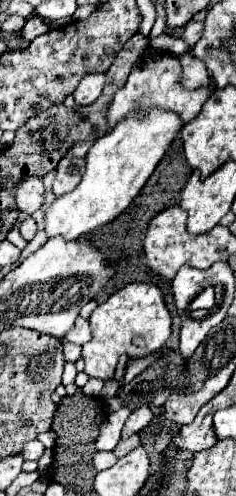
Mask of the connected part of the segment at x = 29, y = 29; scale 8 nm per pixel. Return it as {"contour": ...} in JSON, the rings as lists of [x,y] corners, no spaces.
{"contour":[[[31,16],[31,18],[27,18],[27,24],[25,24],[25,28],[23,28],[21,34],[23,34],[27,40],[33,40],[33,38],[45,34],[45,32],[49,32],[47,22],[45,22],[43,18],[39,18],[39,16]]]}

